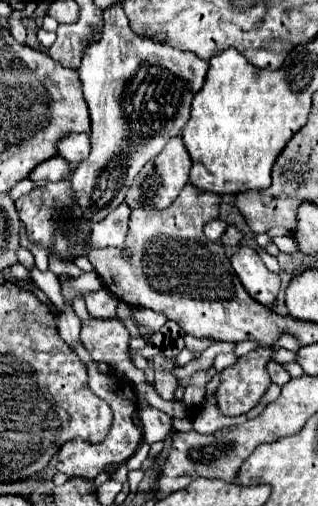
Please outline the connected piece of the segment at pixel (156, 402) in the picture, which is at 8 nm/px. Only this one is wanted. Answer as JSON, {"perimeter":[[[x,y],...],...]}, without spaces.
{"perimeter":[[[91,317],[91,321],[87,325],[83,325],[83,329],[81,329],[81,341],[83,341],[85,349],[91,353],[93,361],[103,361],[103,363],[111,365],[117,371],[117,375],[119,377],[125,377],[137,389],[137,393],[143,393],[147,397],[147,401],[153,407],[169,413],[171,417],[187,417],[189,415],[189,409],[183,403],[177,403],[177,401],[169,401],[169,403],[167,401],[161,401],[161,397],[157,399],[153,385],[143,383],[143,379],[145,379],[143,371],[135,369],[133,363],[131,363],[131,359],[129,359],[129,355],[127,355],[127,329],[125,329],[125,325],[119,319],[115,319],[115,321],[97,321],[97,319]]]}

